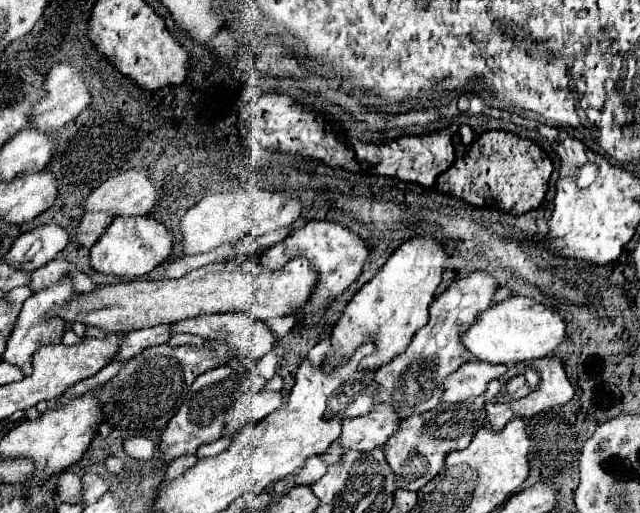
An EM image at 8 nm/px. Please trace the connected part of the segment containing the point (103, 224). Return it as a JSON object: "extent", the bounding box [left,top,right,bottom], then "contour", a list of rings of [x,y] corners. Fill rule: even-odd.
{"extent":[77,212,113,248],"contour":[[[85,212],[79,228],[77,228],[77,238],[83,246],[91,248],[101,234],[107,230],[107,226],[113,222],[113,216],[107,212]]]}

